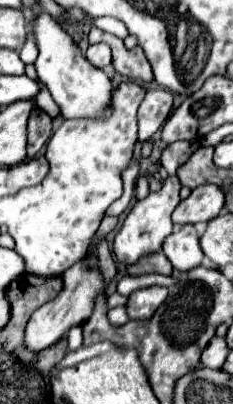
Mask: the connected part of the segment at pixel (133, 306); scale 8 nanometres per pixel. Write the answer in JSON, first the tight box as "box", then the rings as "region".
{"box":[126,287,168,321],"region":[[[150,287],[150,289],[134,291],[126,303],[128,317],[134,321],[150,319],[154,315],[154,311],[166,301],[166,297],[168,297],[166,287]]]}

